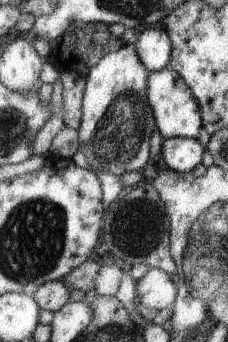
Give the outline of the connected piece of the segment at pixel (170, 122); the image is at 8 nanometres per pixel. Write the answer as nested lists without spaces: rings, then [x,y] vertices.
[[[165,68],[159,72],[150,73],[149,101],[154,109],[154,121],[158,122],[163,138],[197,138],[205,125],[197,99],[191,94],[185,79],[174,70]]]

